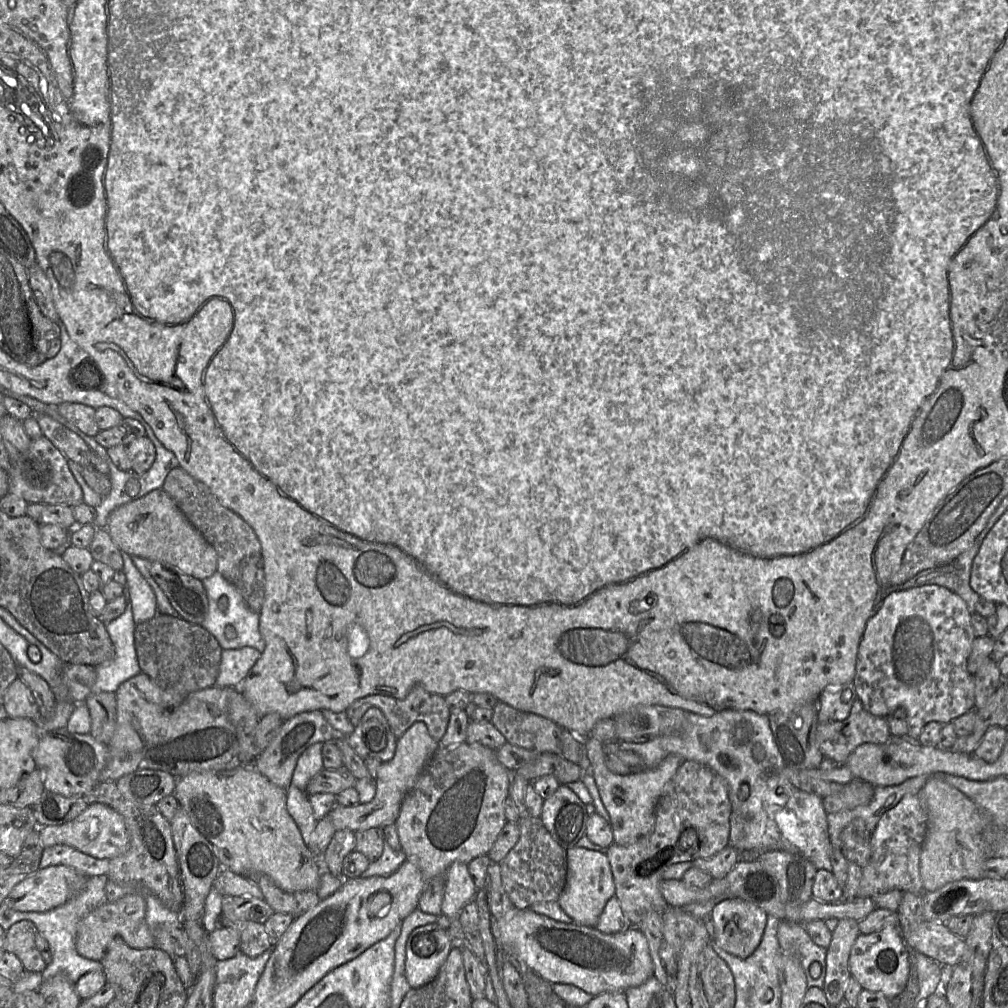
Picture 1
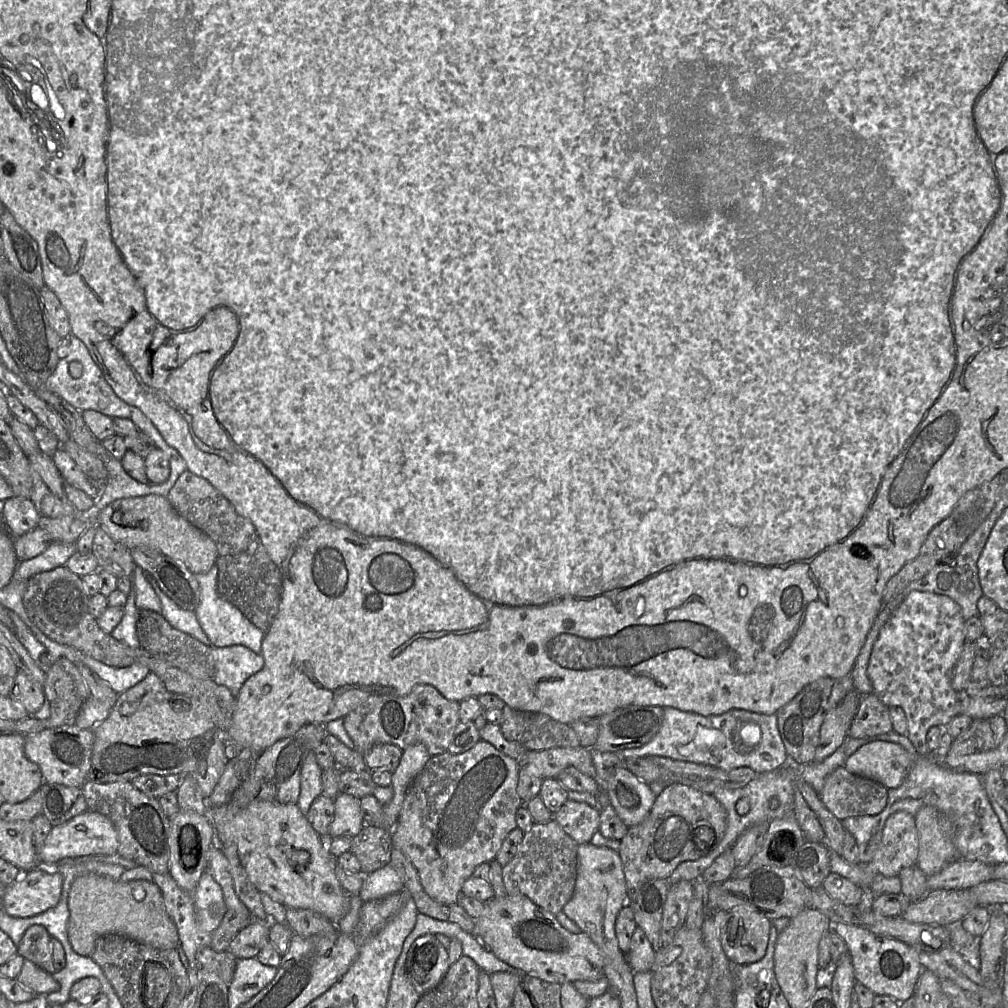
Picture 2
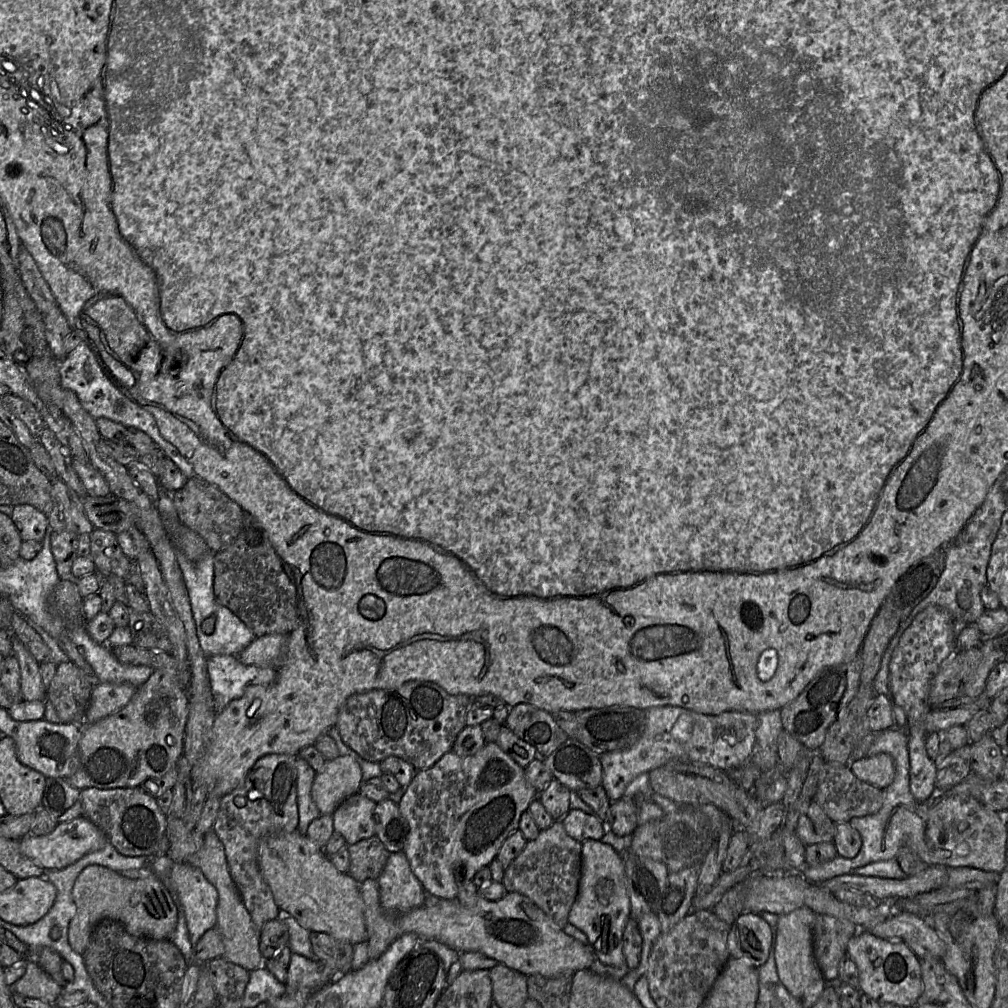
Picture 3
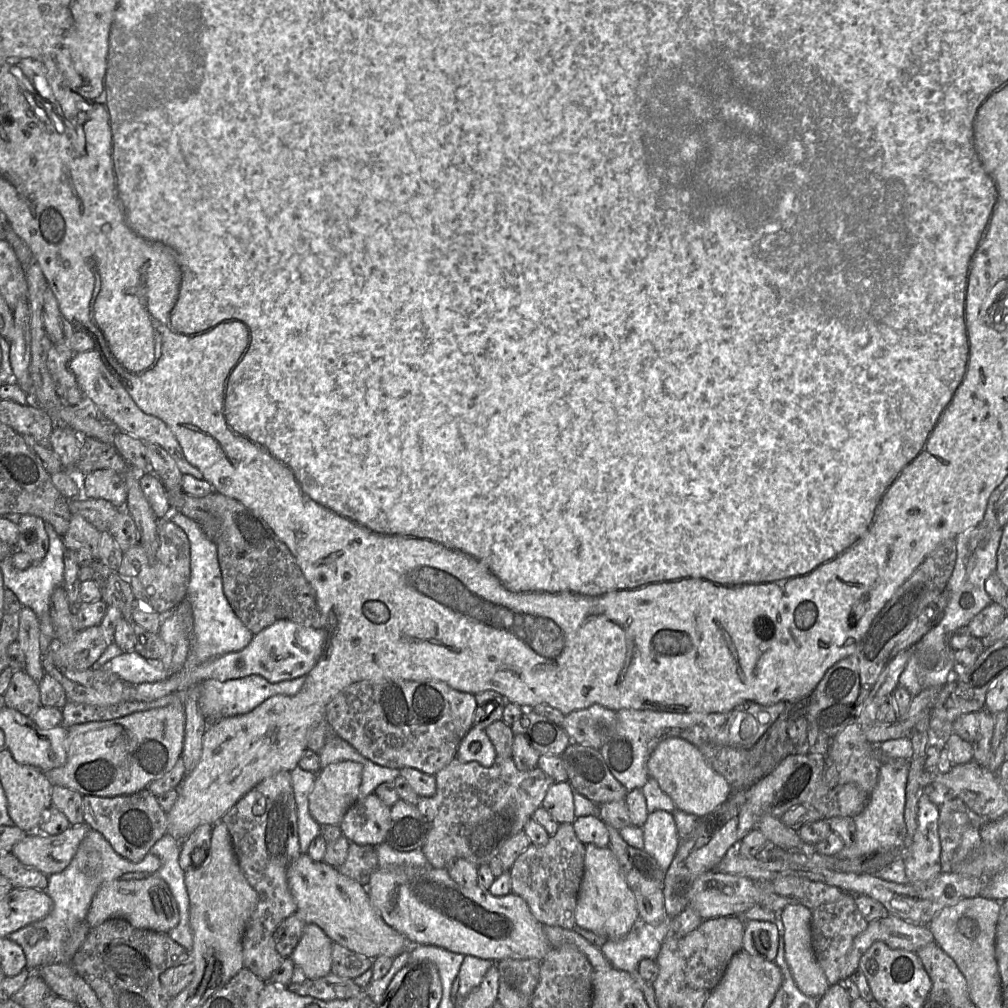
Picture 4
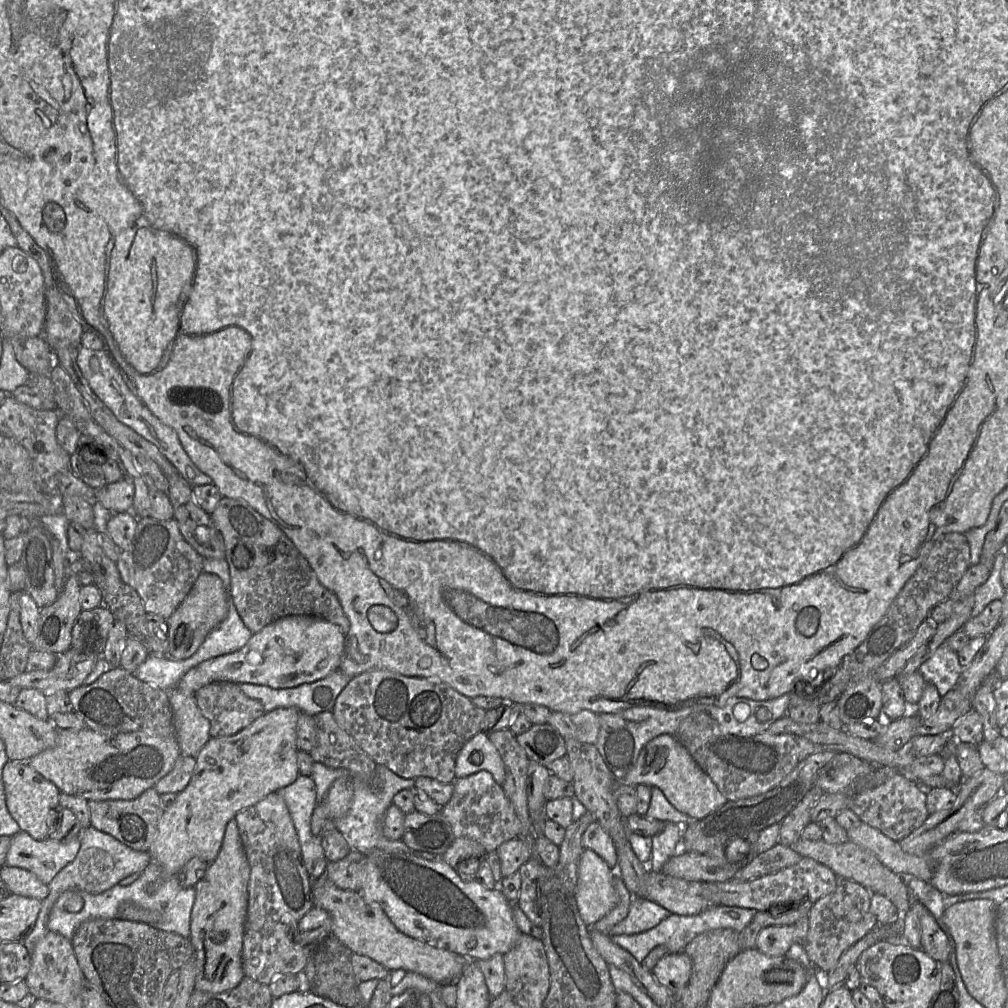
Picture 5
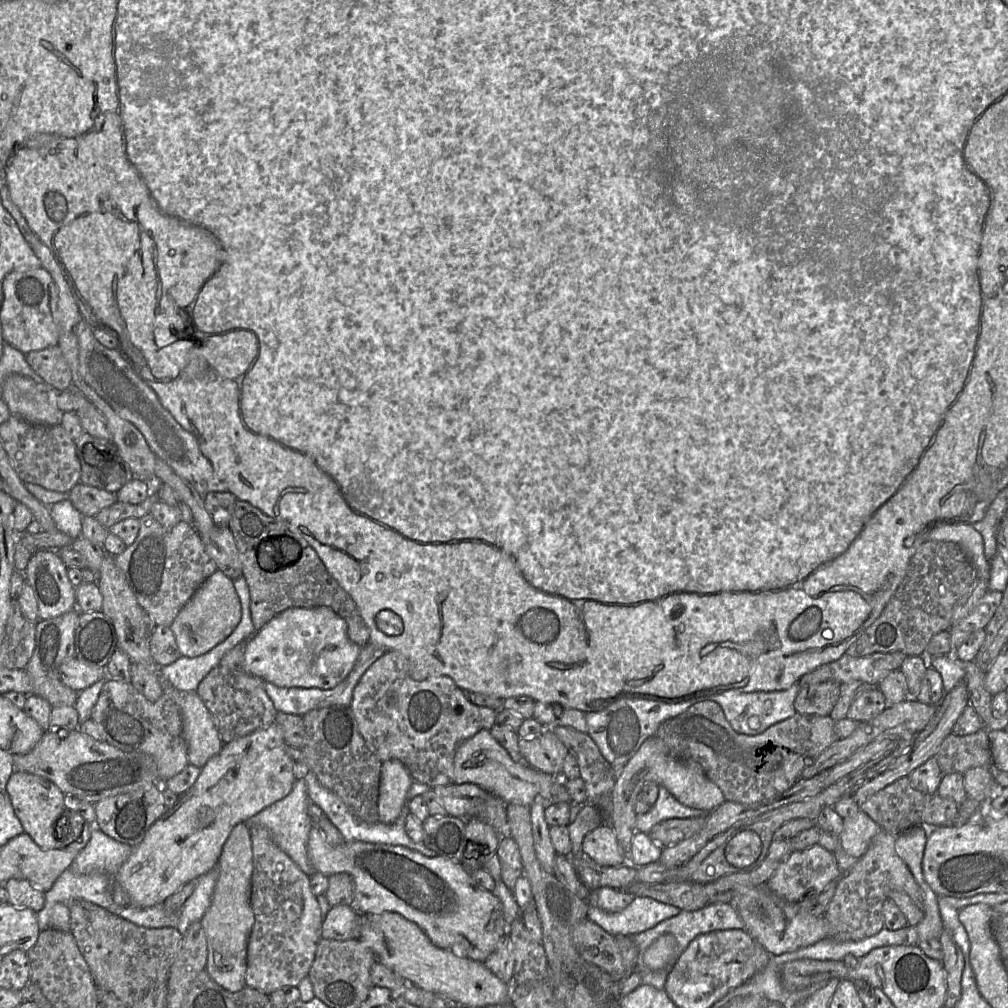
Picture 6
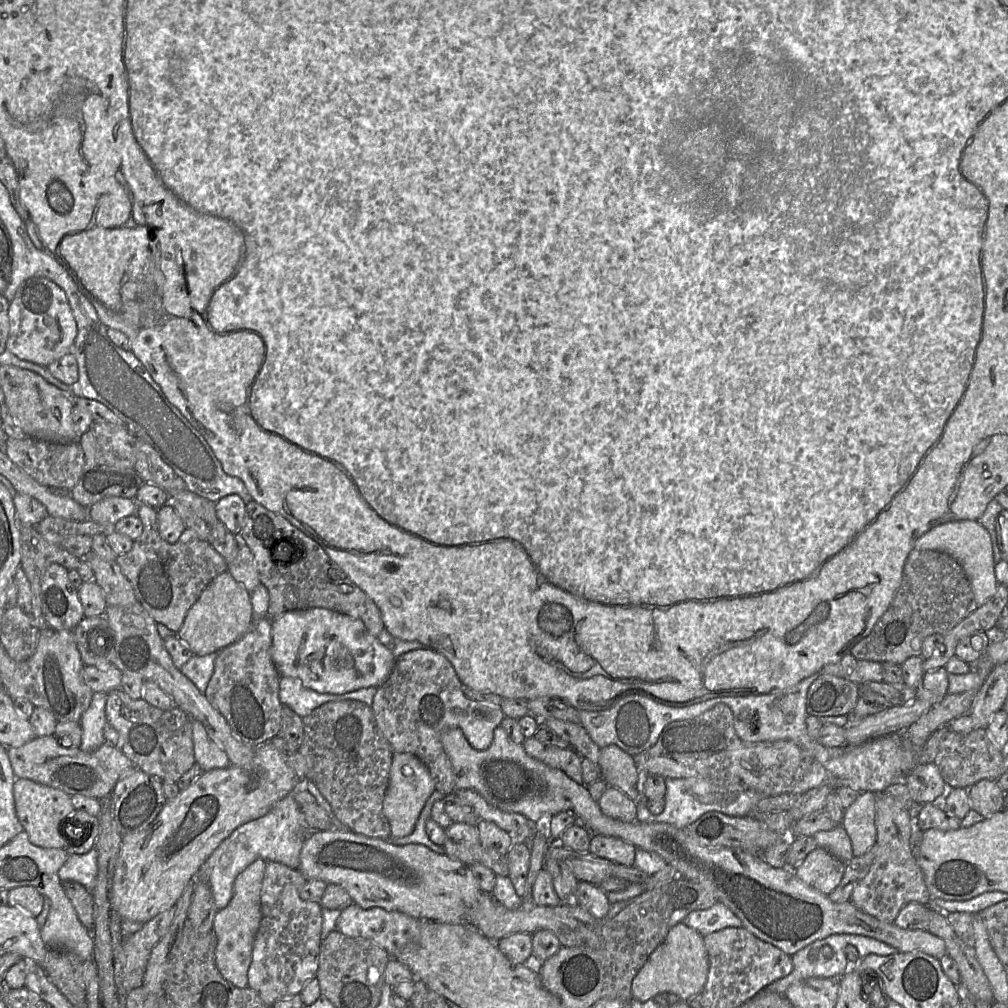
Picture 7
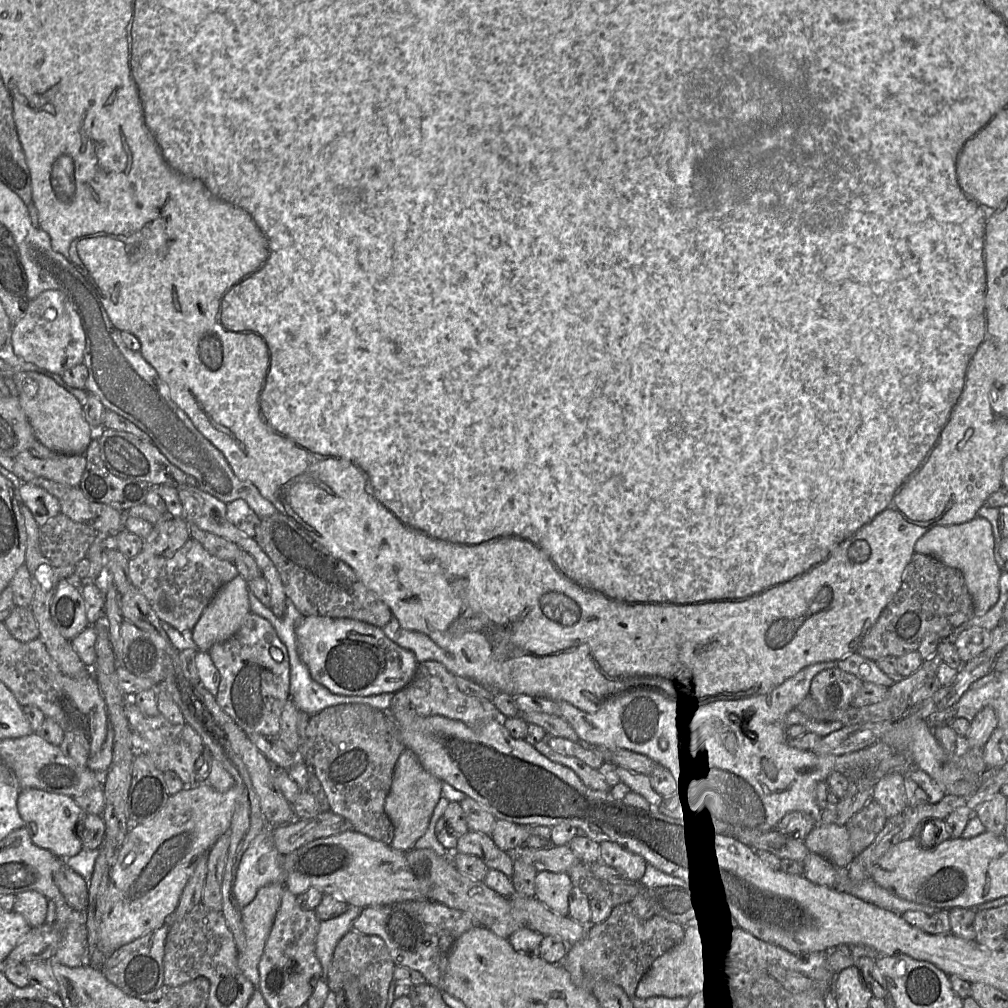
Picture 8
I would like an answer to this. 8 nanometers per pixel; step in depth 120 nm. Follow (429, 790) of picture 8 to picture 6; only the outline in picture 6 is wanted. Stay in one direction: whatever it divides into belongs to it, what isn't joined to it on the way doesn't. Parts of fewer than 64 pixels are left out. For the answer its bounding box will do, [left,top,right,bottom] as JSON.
[378,759,413,824]

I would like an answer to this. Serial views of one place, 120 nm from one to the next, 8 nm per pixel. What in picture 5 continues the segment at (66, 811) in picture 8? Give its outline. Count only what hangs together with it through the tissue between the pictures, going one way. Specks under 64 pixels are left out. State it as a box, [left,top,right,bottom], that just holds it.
[2,760,61,841]

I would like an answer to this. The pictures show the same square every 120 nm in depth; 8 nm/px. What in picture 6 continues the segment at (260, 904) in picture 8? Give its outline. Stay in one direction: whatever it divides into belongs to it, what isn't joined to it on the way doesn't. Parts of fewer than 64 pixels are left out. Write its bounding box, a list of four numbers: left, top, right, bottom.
[200,825,255,992]

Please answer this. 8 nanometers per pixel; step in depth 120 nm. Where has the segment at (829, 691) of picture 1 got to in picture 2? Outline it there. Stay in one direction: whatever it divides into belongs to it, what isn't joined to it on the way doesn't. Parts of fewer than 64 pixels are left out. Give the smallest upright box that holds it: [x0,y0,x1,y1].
[813,689,862,763]

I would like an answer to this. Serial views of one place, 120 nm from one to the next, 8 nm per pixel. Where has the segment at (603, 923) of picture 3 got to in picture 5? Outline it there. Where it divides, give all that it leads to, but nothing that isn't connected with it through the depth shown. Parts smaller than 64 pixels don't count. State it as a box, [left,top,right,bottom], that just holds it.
[574,849,618,927]

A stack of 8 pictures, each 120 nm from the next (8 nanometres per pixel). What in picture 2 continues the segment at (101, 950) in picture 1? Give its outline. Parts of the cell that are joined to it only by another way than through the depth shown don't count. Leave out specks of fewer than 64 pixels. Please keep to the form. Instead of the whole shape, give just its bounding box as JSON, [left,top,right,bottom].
[69,873,179,956]

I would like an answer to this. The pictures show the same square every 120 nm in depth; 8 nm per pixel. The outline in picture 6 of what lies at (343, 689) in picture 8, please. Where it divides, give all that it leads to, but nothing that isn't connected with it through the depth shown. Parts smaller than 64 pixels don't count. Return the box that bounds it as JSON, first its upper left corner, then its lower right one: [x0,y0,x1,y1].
[243,607,362,689]

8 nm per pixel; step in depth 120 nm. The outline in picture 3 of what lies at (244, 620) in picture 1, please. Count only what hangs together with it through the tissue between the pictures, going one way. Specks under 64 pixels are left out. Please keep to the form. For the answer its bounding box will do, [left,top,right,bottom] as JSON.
[176,548,256,657]

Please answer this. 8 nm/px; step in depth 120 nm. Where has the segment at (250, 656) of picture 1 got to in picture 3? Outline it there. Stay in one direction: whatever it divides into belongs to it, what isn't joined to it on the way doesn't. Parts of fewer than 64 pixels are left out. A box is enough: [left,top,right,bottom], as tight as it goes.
[207,655,277,710]

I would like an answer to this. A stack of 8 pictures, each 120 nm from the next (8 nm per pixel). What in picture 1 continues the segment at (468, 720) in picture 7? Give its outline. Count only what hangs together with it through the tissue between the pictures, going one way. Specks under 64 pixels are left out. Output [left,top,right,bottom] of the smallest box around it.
[346,685,450,743]

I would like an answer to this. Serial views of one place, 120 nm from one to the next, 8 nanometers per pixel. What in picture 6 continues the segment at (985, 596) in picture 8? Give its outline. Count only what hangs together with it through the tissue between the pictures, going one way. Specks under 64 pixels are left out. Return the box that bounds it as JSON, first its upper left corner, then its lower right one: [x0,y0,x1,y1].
[927,523,990,581]

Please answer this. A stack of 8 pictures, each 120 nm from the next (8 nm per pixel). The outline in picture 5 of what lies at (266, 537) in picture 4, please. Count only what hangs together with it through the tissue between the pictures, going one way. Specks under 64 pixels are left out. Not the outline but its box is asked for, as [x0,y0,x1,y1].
[210,497,350,638]

